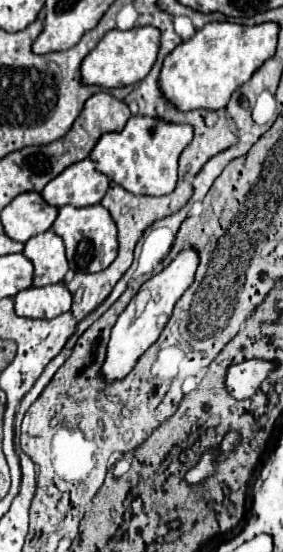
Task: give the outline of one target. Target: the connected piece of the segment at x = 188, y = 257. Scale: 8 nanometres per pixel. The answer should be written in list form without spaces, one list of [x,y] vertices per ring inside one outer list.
[[[184,248],[160,274],[152,276],[142,284],[138,294],[130,300],[126,310],[120,314],[118,322],[112,328],[112,336],[106,348],[106,360],[100,368],[104,382],[116,382],[128,376],[128,372],[136,366],[138,358],[160,338],[166,322],[172,316],[172,308],[176,300],[184,294],[184,290],[192,284],[194,272],[198,266],[198,254],[192,248]]]

